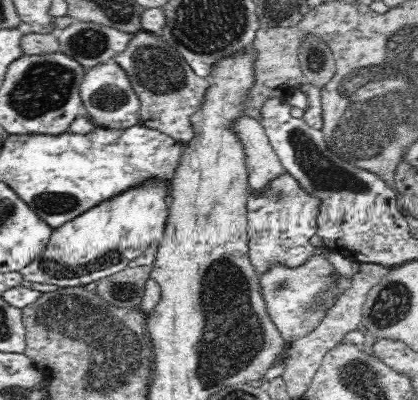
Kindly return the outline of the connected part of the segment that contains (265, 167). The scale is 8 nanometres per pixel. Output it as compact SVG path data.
M241 115L232 129L243 144L250 192L258 194L272 179L285 172L284 167L260 121Z

